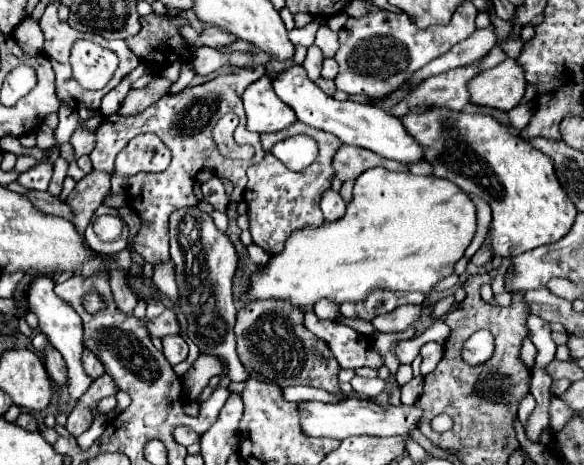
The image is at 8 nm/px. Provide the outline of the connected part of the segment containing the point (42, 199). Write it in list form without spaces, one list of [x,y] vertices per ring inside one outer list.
[[[30,191],[26,193],[26,197],[40,209],[40,211],[46,211],[50,215],[58,215],[58,217],[64,217],[64,219],[72,219],[72,207],[68,207],[64,201],[60,201],[58,197],[50,195],[48,191]]]

